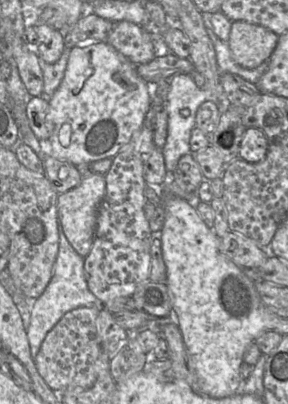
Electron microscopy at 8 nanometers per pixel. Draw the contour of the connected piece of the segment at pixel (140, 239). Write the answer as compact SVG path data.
M146 126L135 132L130 142L112 158L112 166L105 175L106 190L97 211L95 238L90 253L84 258L88 288L103 304L119 297L132 297L138 285L149 280L153 232L144 212L144 189L147 184L143 173L146 160L156 148L153 138L154 129Z

